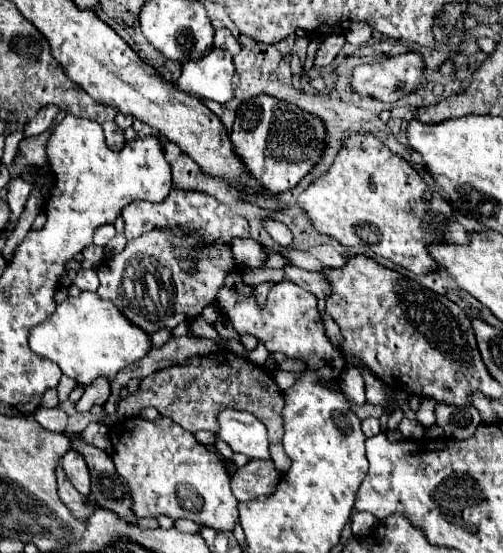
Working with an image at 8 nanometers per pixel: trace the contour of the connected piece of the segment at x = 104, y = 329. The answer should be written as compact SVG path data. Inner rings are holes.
M81 293L59 303L59 309L31 331L29 347L57 363L79 385L89 385L99 377L113 383L121 369L137 363L151 351L151 335L133 325L111 301L101 299L97 293Z

